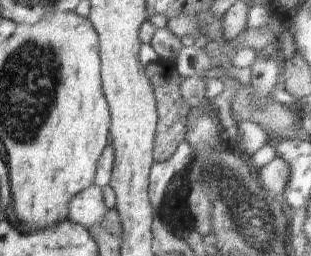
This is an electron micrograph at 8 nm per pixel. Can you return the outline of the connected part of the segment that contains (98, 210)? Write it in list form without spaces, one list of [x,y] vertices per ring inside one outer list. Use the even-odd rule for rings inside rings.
[[[94,183],[82,189],[77,195],[73,196],[68,203],[67,219],[73,223],[82,225],[83,227],[91,227],[97,221],[99,221],[108,208],[103,203],[102,187],[96,186]]]

